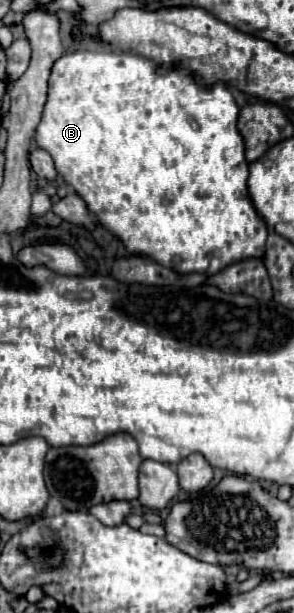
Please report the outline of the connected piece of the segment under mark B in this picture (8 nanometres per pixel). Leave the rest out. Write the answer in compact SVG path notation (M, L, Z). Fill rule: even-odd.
M90 49L90 51L76 51L62 55L54 67L48 81L48 99L42 113L42 121L36 129L36 143L38 147L46 149L56 165L58 175L72 185L72 189L86 201L88 209L96 215L100 225L108 229L112 235L116 235L124 247L130 253L146 255L158 261L164 267L176 267L176 271L182 273L204 273L204 275L216 275L224 267L250 259L250 257L264 257L264 245L268 237L268 227L264 219L258 215L256 207L252 205L252 199L248 195L248 161L244 155L244 137L240 135L236 123L238 123L238 105L232 95L232 91L224 83L212 83L212 87L206 87L198 83L194 73L186 69L170 69L166 73L156 71L156 63L152 59L146 59L132 51L112 51L112 49Z

